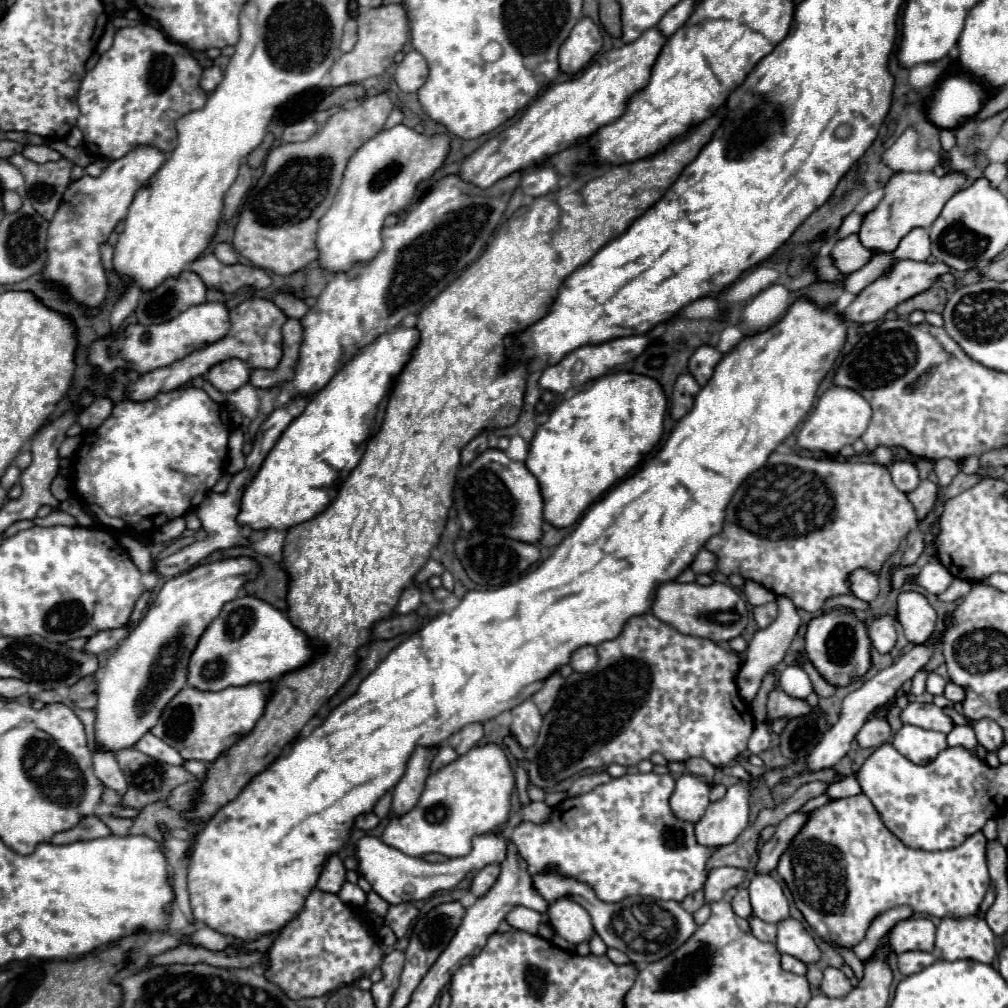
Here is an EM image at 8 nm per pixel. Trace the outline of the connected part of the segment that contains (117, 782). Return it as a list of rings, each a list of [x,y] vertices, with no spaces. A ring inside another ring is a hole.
[[[95,752],[93,754],[93,770],[95,770],[95,776],[101,780],[101,784],[105,788],[115,790],[119,796],[125,794],[127,782],[125,782],[125,776],[119,770],[115,756],[103,756],[103,752]]]

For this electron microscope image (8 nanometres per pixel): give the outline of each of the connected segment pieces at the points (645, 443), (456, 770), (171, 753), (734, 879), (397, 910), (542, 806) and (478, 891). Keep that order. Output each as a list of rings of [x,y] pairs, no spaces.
[[[609,372],[593,382],[587,390],[565,398],[549,416],[549,420],[537,428],[531,444],[525,466],[537,478],[543,494],[543,514],[545,520],[557,528],[571,526],[579,516],[615,482],[631,474],[635,466],[643,460],[643,454],[649,454],[663,434],[663,416],[667,400],[661,384],[655,378],[635,374],[635,372]]]
[[[497,744],[475,746],[455,762],[431,772],[415,808],[399,818],[391,818],[381,840],[409,856],[431,852],[447,858],[467,856],[475,836],[493,832],[499,824],[507,822],[513,786],[515,776],[503,748]]]
[[[147,732],[147,736],[143,736],[143,740],[139,740],[139,744],[135,744],[135,748],[159,762],[167,762],[167,764],[175,764],[175,766],[183,766],[183,762],[185,762],[173,746],[159,740],[151,732]]]
[[[721,866],[721,868],[713,868],[707,884],[705,884],[705,898],[707,904],[721,900],[723,894],[729,888],[737,888],[743,884],[743,880],[747,878],[747,870],[745,868],[731,868],[731,866]]]
[[[403,902],[403,904],[391,904],[387,914],[385,914],[385,922],[391,926],[391,930],[395,932],[397,938],[403,938],[411,920],[417,916],[417,908],[409,902]]]
[[[527,802],[521,806],[521,816],[525,820],[547,820],[551,808],[545,802]]]
[[[489,864],[489,866],[481,868],[481,870],[475,874],[473,882],[471,882],[471,892],[473,892],[475,896],[483,896],[483,894],[495,884],[497,876],[499,876],[499,866],[497,866],[497,864]]]

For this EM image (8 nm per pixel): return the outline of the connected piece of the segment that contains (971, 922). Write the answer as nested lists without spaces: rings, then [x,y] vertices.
[[[973,914],[967,918],[945,916],[937,926],[935,948],[945,960],[979,960],[991,964],[995,950],[995,934],[985,918]]]

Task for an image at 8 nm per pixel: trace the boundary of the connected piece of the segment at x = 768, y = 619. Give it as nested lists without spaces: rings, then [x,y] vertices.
[[[769,602],[769,604],[757,606],[753,610],[753,616],[755,616],[759,628],[767,628],[775,620],[775,616],[777,616],[777,604],[775,602]]]

